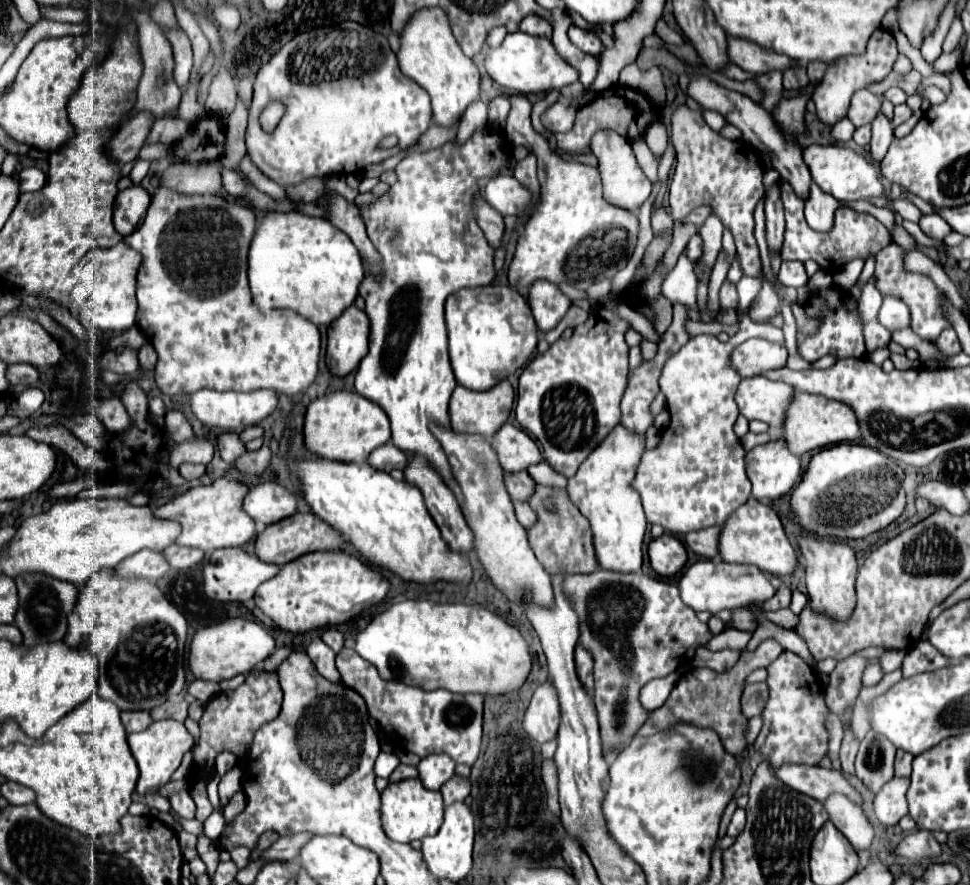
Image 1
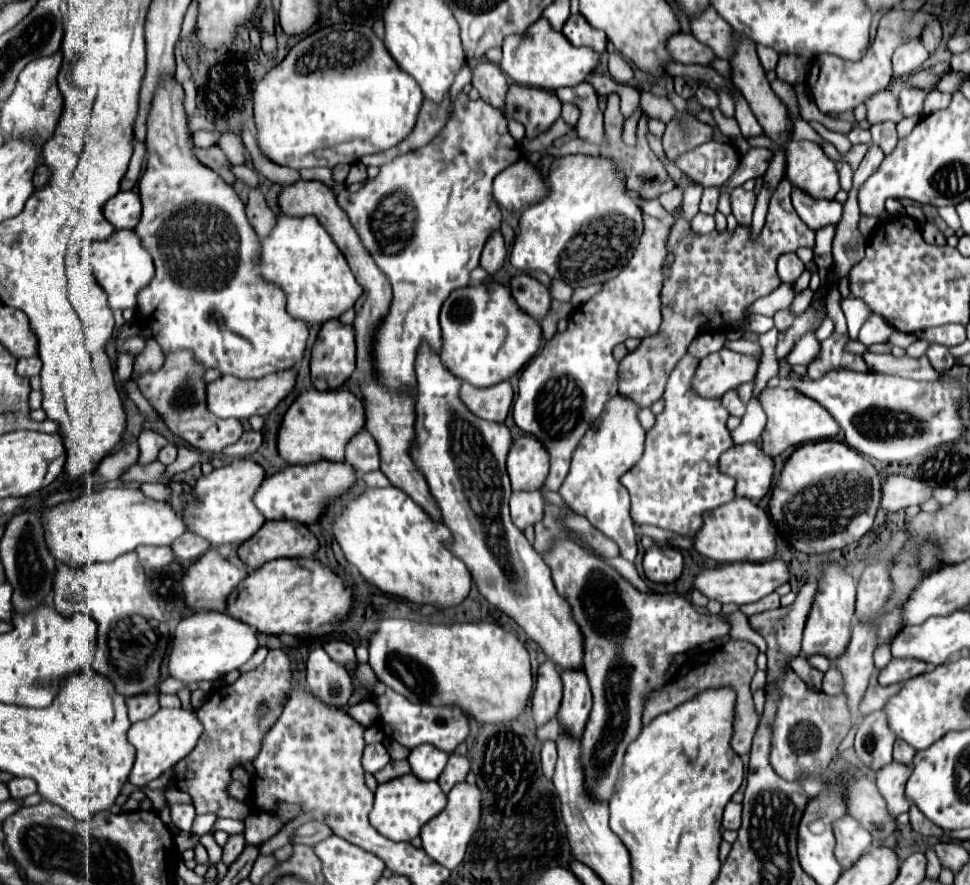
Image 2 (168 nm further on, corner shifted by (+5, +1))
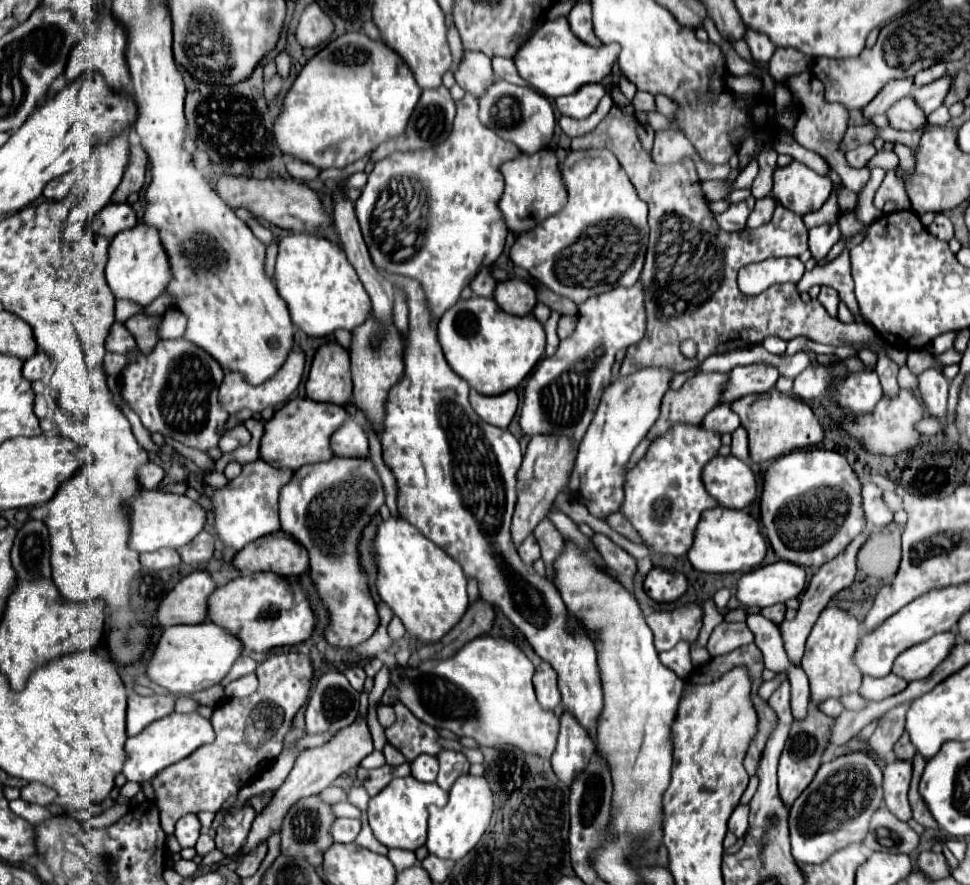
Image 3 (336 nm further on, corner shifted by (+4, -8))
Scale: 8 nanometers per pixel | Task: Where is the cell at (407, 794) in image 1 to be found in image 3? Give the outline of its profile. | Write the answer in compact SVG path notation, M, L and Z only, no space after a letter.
M412 776L392 780L378 796L370 798L368 802L368 824L378 842L388 848L404 848L416 850L426 844L426 830L428 830L428 808L430 806L444 806L448 802L448 792L444 792L436 782L424 784Z

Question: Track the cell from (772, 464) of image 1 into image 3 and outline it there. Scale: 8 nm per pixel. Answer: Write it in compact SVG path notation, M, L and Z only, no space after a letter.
M718 456L702 470L702 482L720 506L742 510L756 498L756 476L734 456Z

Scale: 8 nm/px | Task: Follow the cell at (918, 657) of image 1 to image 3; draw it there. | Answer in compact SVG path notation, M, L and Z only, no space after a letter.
M864 676L862 678L862 686L860 686L860 696L866 702L880 702L888 696L894 696L898 692L902 692L908 686L906 680L902 680L900 676L884 676L884 678L872 678L872 676Z

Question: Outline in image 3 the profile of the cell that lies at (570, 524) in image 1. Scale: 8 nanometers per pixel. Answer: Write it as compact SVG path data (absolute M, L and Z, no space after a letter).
M594 534L592 542L594 542L596 550L600 552L600 556L604 558L606 566L610 570L614 570L624 582L630 584L636 574L636 560L626 550L616 546L610 538L606 538L604 534Z

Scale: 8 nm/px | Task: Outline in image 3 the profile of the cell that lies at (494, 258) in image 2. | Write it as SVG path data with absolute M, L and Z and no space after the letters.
M482 270L478 272L478 276L470 282L470 288L476 296L486 296L490 298L494 294L494 288L496 288L496 280L490 276L490 270Z

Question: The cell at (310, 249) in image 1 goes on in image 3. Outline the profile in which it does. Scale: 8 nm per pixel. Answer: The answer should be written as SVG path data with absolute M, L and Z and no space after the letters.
M288 234L278 244L276 288L290 310L292 324L308 336L322 338L334 330L354 330L366 322L372 302L338 242L308 234Z

